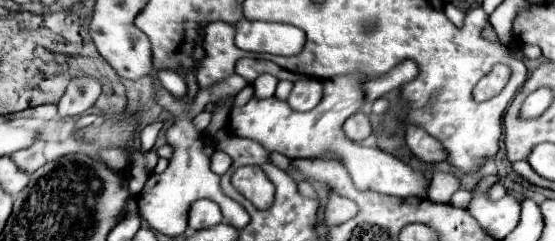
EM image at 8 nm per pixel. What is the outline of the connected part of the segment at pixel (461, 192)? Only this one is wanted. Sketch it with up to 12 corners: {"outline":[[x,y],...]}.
{"outline":[[459,189],[450,203],[466,208],[472,199],[472,192]]}

